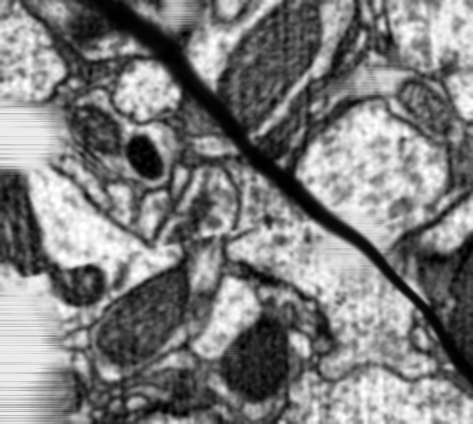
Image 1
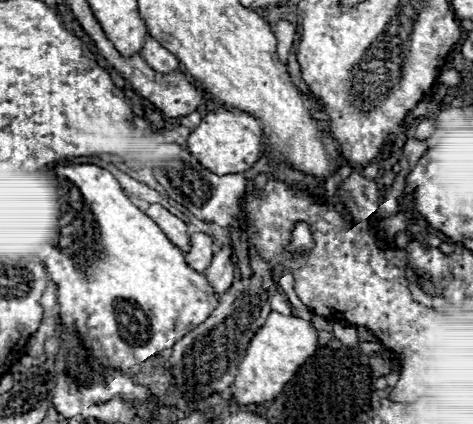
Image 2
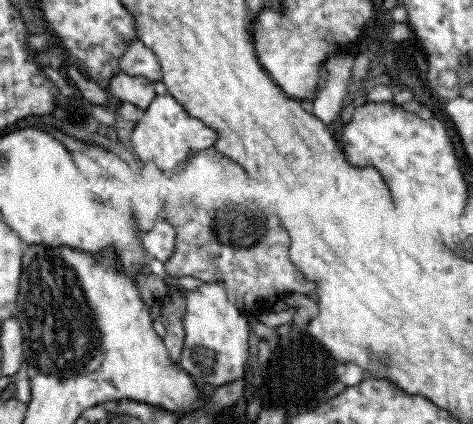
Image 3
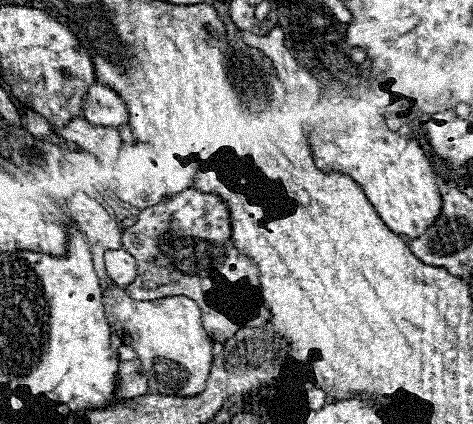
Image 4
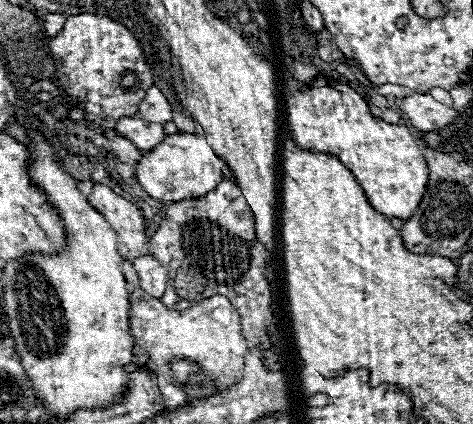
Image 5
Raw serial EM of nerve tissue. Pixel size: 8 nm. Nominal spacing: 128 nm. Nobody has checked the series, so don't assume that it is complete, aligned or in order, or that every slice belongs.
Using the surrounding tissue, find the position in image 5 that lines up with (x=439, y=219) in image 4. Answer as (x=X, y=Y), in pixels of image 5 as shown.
(x=430, y=199)

